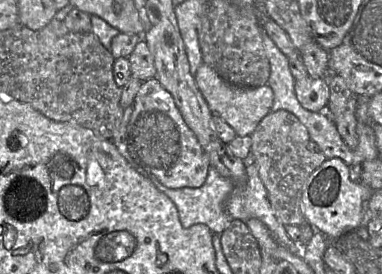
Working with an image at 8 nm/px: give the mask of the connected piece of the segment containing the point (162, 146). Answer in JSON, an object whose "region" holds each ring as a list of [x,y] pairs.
{"region":[[[157,78],[142,82],[132,104],[133,111],[126,126],[120,126],[114,145],[135,169],[142,168],[172,189],[198,188],[206,180],[209,159],[195,134],[185,123],[172,95]]]}

